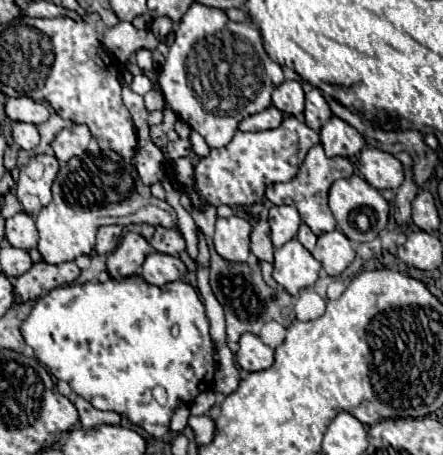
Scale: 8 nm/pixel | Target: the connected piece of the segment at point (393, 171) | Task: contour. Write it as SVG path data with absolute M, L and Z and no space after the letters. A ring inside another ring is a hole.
M365 147L359 153L359 173L375 189L397 189L403 183L403 165L385 151Z

